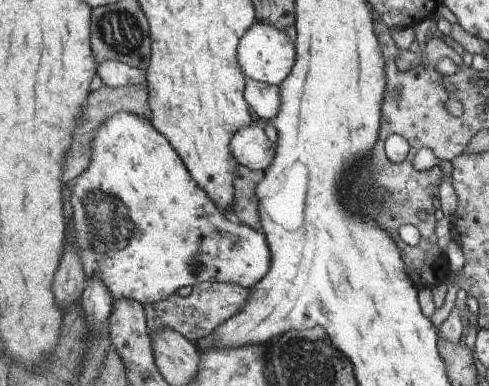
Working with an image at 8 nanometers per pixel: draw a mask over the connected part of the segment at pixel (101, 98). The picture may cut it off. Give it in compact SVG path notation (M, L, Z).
M147 81L137 85L127 85L126 87L113 88L107 85L101 86L90 94L87 102L86 113L79 117L79 126L74 132L74 143L67 153L67 166L65 166L65 182L71 182L79 178L91 166L94 153L94 140L98 130L105 124L107 119L119 113L133 113L143 117L152 123L152 108L150 107L150 88Z

